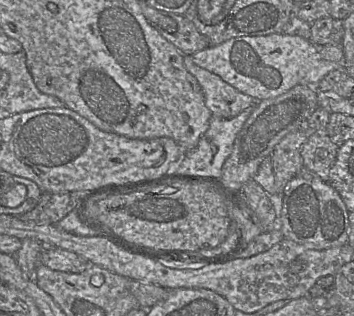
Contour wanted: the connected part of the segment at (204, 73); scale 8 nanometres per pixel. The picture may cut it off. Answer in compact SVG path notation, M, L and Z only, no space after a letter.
M191 55L184 56L184 66L202 88L206 106L214 116L231 119L255 106L257 100L225 82L220 76L193 62Z

